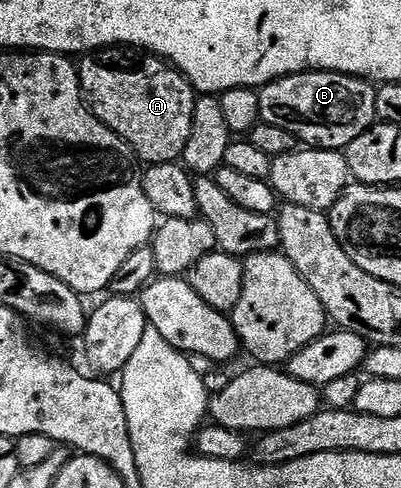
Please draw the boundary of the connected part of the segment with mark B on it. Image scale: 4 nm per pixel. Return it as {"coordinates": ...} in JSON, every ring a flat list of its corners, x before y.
{"coordinates":[[301,71,273,79,258,91,261,122,288,129,299,144,310,149,342,151,360,133,374,126,376,93,378,87,369,79,357,79,355,75,342,75,339,71]]}

